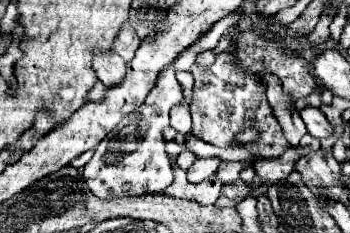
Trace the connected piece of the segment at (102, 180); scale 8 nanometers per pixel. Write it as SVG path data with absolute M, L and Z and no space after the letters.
M167 66L159 78L157 86L145 98L137 114L129 114L113 134L107 134L93 154L93 158L83 166L83 180L87 188L101 200L121 198L121 196L143 196L163 192L173 182L173 168L165 154L163 128L169 126L169 110L183 98L181 86L175 80L173 66Z

